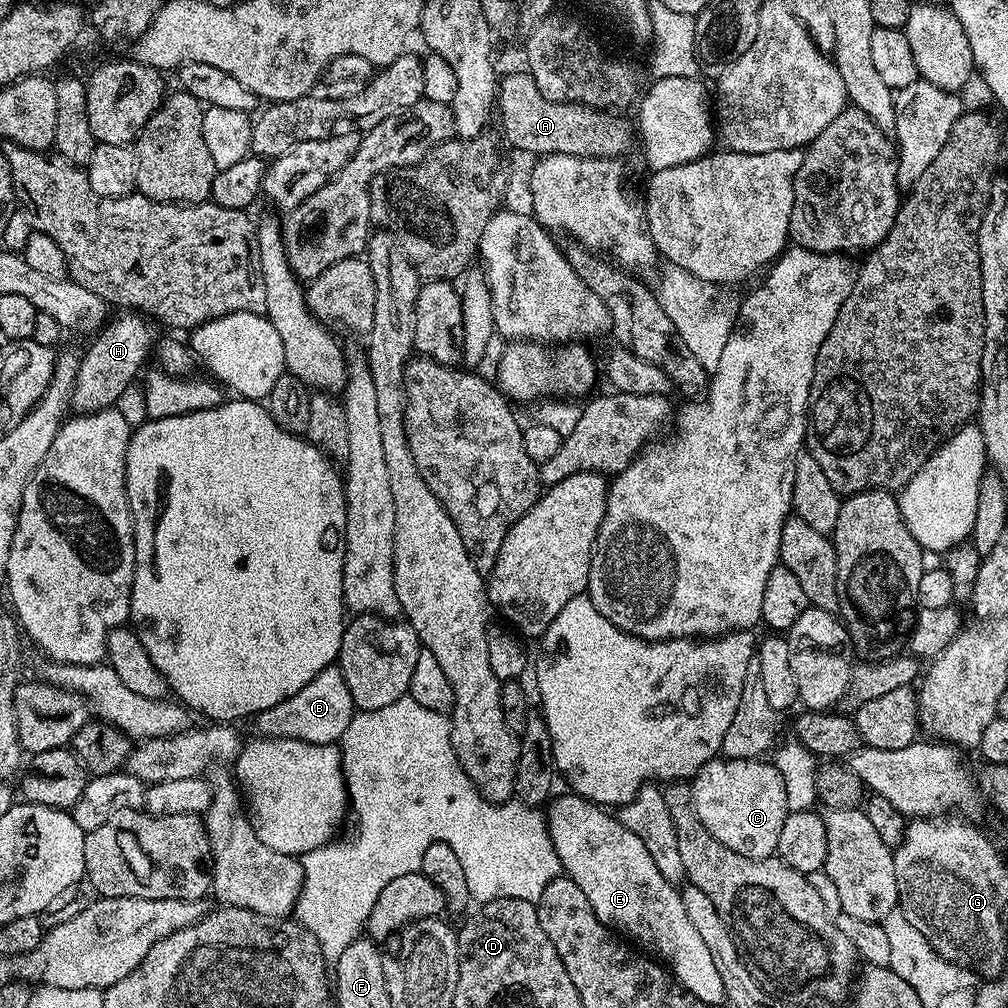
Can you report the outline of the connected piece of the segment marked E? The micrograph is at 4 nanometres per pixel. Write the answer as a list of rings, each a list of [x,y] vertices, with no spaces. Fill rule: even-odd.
[[[575,794],[567,795],[560,797],[557,795],[546,808],[548,833],[554,842],[563,875],[573,880],[578,890],[582,890],[582,894],[590,898],[590,906],[602,923],[607,924],[621,937],[627,938],[633,945],[641,949],[652,948],[651,955],[663,961],[668,971],[676,977],[676,981],[686,990],[690,990],[694,998],[702,998],[702,1002],[710,1006],[723,1005],[725,998],[722,978],[718,975],[713,960],[710,959],[710,949],[706,942],[702,942],[698,929],[690,923],[690,918],[686,918],[686,906],[680,897],[680,888],[662,878],[658,866],[654,866],[654,858],[650,858],[650,850],[642,846],[642,838],[626,830],[620,819],[613,813],[612,816],[608,813],[611,811]]]

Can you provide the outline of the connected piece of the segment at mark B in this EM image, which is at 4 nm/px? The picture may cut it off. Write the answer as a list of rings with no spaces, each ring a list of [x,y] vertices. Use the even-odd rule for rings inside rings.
[[[333,666],[322,670],[298,694],[286,698],[286,702],[278,702],[278,706],[270,706],[270,710],[259,713],[254,723],[261,737],[277,740],[301,740],[311,744],[336,744],[340,735],[350,726],[358,709],[351,698],[346,679],[339,667]]]

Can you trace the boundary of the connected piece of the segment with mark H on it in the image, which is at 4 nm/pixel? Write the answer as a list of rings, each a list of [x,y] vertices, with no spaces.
[[[120,314],[120,317],[109,319],[99,332],[91,337],[92,345],[88,349],[83,349],[78,378],[74,382],[74,394],[72,395],[71,411],[76,414],[86,412],[97,412],[103,408],[110,408],[116,405],[122,390],[130,386],[137,379],[140,367],[148,360],[148,351],[153,351],[154,340],[152,344],[152,328],[143,315],[140,314]]]

